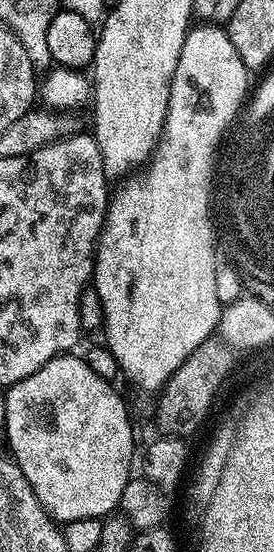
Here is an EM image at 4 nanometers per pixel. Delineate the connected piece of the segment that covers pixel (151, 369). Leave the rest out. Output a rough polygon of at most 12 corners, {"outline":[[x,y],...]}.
{"outline":[[192,26],[171,123],[110,196],[93,290],[122,378],[158,392],[216,334],[207,163],[243,96]]}

